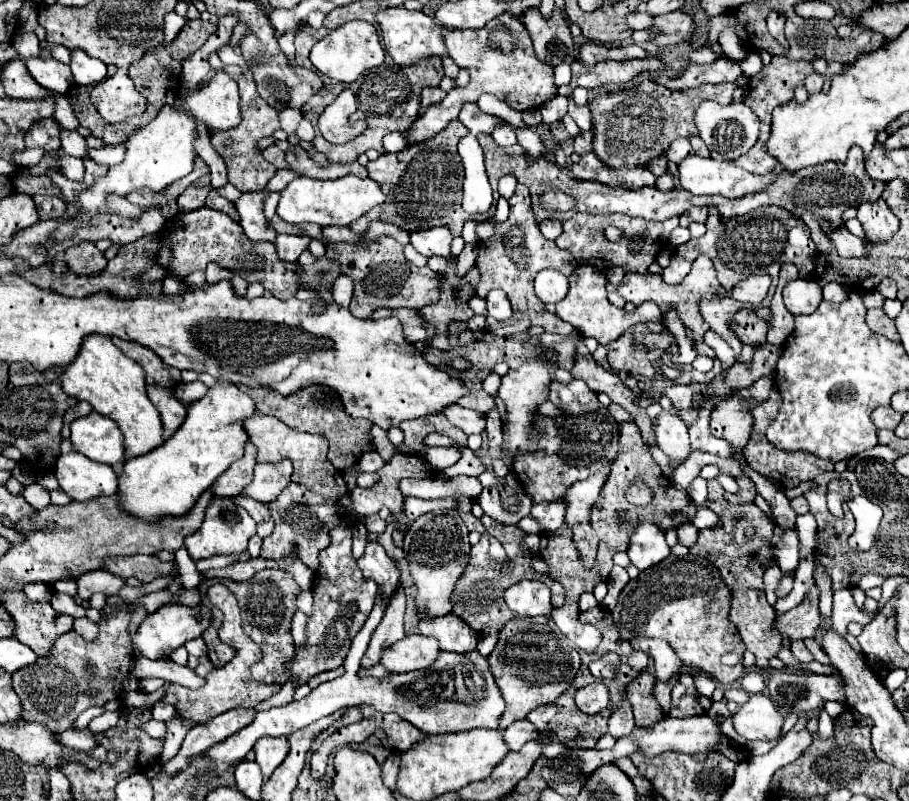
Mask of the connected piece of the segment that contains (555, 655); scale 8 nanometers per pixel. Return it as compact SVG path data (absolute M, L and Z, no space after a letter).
M514 618L508 620L500 630L498 644L488 656L488 664L506 702L506 710L498 722L498 730L504 730L514 720L526 718L536 706L554 702L576 676L576 670L580 668L580 656L574 648L564 648L550 626Z

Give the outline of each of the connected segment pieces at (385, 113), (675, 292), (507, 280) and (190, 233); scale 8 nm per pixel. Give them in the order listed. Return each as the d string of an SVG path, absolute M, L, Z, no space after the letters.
M434 56L432 60L422 60L420 64L414 64L412 68L404 68L404 66L398 66L394 64L392 58L388 58L382 66L366 72L364 76L360 76L360 80L352 82L352 84L342 84L342 82L336 82L336 80L328 80L326 76L322 76L324 80L324 92L320 96L316 96L314 100L316 102L308 102L302 106L302 114L304 118L308 116L308 120L312 122L314 128L318 128L318 114L328 106L332 104L332 100L344 90L344 88L350 88L354 90L356 94L356 102L358 102L358 110L352 114L350 122L356 122L356 120L366 120L368 122L368 128L364 134L356 136L354 140L346 142L346 144L332 144L332 142L326 142L324 138L316 138L316 144L314 148L324 152L330 162L334 164L348 164L348 162L354 162L358 158L358 154L370 150L372 146L378 146L376 150L380 154L386 154L384 152L384 146L382 146L382 138L388 134L388 132L404 132L410 128L410 124L418 118L418 108L420 108L420 94L424 88L428 86L436 86L444 76L444 68L442 68L442 60L438 56Z
M700 254L700 256L694 260L694 264L692 264L690 274L688 274L688 276L684 278L684 282L678 284L678 286L668 286L668 284L662 280L660 274L650 274L648 271L646 274L626 272L626 274L624 274L624 280L616 286L616 290L618 290L618 294L620 294L626 302L632 302L632 304L636 304L636 306L640 306L640 304L646 302L646 300L658 304L662 312L666 312L668 306L674 306L674 308L678 310L678 314L680 314L684 326L688 326L688 328L694 330L696 340L702 340L704 332L710 330L710 328L708 328L708 324L706 324L706 322L702 320L702 316L700 316L698 302L704 300L704 298L708 298L708 300L714 298L714 276L716 276L716 268L714 268L712 260L710 260L706 254Z
M518 183L514 195L510 198L510 218L502 224L496 224L496 232L490 240L478 244L478 270L480 270L480 284L476 288L476 294L480 298L486 298L486 292L492 288L500 288L506 292L514 312L520 312L530 318L532 326L542 326L546 332L560 334L560 336L570 336L574 328L566 324L560 318L536 318L542 314L548 314L544 304L538 300L534 294L532 280L542 268L556 268L564 274L570 274L578 264L574 256L568 250L560 250L552 240L546 240L536 226L534 213L532 211L531 197L529 189Z
M206 206L190 212L178 212L164 222L164 228L158 232L158 244L160 248L154 262L168 272L172 270L180 278L186 278L192 272L204 272L208 262L216 262L222 268L240 274L248 284L260 282L266 292L280 300L288 300L297 293L298 264L282 264L276 256L274 244L248 240L240 224L224 212L216 212Z

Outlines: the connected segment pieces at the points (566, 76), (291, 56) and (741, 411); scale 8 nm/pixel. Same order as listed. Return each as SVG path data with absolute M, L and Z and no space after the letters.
M565 63L559 64L554 68L554 77L556 87L569 84L572 78L571 66Z
M288 31L286 34L282 34L278 39L278 44L280 46L280 50L284 52L284 56L288 56L288 62L292 62L292 64L296 64L295 61L295 34L296 31Z
M732 392L728 400L718 400L710 416L712 434L728 440L736 448L738 458L742 458L740 448L744 448L752 430L752 416L748 416L748 408L748 400L740 398L738 392Z

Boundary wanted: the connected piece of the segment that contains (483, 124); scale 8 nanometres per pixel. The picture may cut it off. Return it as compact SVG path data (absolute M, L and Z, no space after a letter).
M464 104L464 108L460 110L458 120L460 120L472 134L480 134L480 132L490 134L490 130L492 130L496 124L500 124L500 120L498 120L496 116L484 114L476 104Z

